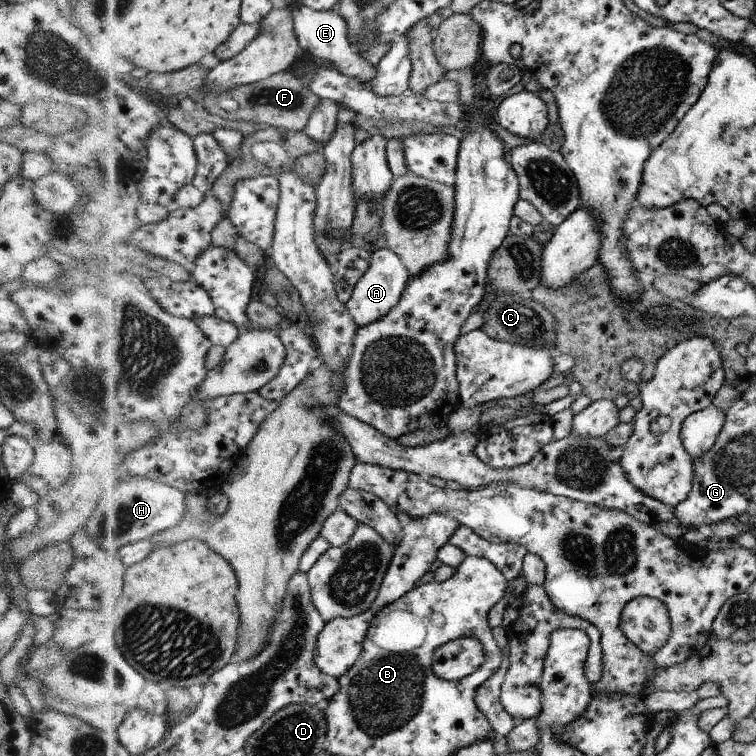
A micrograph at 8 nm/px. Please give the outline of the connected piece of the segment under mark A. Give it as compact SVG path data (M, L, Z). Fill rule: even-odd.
M385 246L371 253L368 270L356 283L352 300L347 304L357 326L368 326L385 317L401 300L401 294L411 276L409 269L395 251Z

